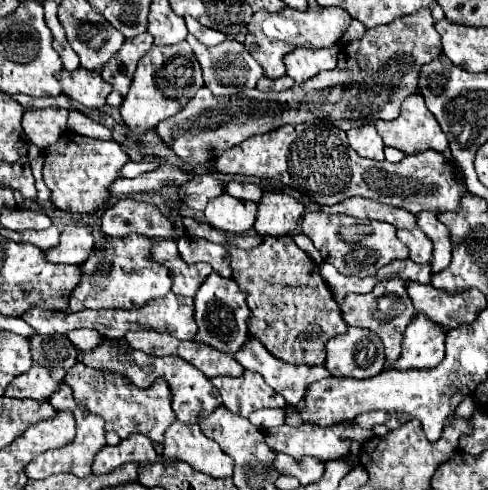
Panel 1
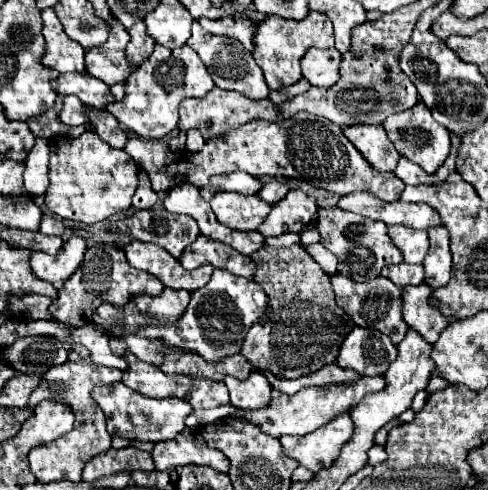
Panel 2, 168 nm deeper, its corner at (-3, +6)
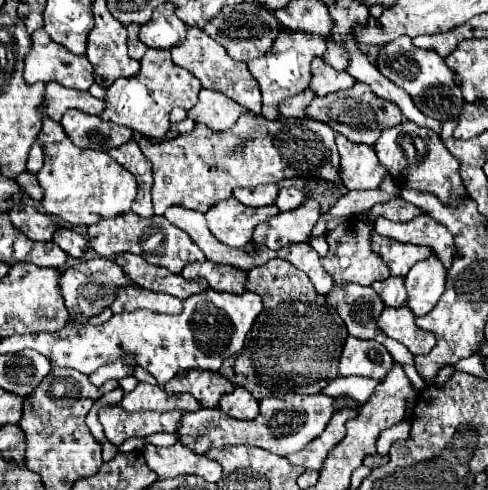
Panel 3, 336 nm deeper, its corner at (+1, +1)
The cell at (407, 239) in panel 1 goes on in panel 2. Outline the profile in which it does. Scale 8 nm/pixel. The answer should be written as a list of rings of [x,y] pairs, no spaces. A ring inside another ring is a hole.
[[[391,225],[389,237],[401,249],[405,263],[421,263],[429,251],[429,239],[425,231],[409,229],[405,225]]]

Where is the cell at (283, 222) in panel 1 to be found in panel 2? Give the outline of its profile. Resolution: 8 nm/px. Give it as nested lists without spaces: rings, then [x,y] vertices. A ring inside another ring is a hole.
[[[293,189],[283,201],[273,205],[269,217],[259,225],[259,233],[265,237],[277,237],[289,231],[297,233],[317,215],[317,209],[319,207],[313,195]]]

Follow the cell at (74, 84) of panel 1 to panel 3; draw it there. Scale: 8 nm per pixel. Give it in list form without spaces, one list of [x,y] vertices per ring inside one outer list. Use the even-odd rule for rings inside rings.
[[[49,82],[47,90],[45,90],[45,116],[53,118],[53,120],[61,120],[61,116],[65,114],[65,110],[69,108],[77,108],[85,114],[95,114],[99,116],[105,108],[105,102],[91,96],[87,90],[73,90],[73,88],[65,88],[59,82]]]

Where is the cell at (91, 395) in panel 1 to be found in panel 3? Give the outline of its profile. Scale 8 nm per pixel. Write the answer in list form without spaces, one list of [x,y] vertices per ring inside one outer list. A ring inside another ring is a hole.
[[[119,404],[99,408],[99,422],[103,424],[107,440],[115,446],[121,446],[133,436],[143,438],[153,432],[177,432],[181,416],[181,410],[171,410],[169,414],[155,414],[151,410],[127,412]]]

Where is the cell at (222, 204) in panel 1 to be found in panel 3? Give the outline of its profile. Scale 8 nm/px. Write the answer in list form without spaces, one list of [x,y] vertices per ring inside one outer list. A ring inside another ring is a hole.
[[[227,198],[211,206],[205,218],[211,234],[219,242],[225,242],[227,246],[233,246],[233,248],[243,248],[247,242],[251,242],[251,234],[255,226],[275,214],[279,214],[275,206],[251,208],[251,206],[243,206],[235,198]]]

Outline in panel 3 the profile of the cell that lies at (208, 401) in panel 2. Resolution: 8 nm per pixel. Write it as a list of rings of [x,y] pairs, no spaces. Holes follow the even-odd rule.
[[[139,382],[133,392],[127,392],[121,400],[125,410],[155,410],[155,412],[169,412],[169,410],[183,410],[195,412],[203,410],[203,404],[197,402],[191,394],[167,394],[161,386],[143,384]]]

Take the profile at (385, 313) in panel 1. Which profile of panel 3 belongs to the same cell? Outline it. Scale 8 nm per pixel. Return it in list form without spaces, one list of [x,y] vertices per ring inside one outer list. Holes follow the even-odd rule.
[[[347,282],[347,284],[333,284],[331,292],[329,292],[325,298],[327,298],[327,304],[329,304],[331,308],[335,308],[337,314],[343,318],[343,322],[345,322],[345,326],[347,326],[347,330],[349,330],[351,336],[363,338],[363,340],[377,340],[377,342],[381,342],[381,344],[389,350],[389,354],[393,356],[395,362],[403,362],[403,368],[407,370],[407,376],[411,378],[411,382],[415,384],[415,388],[417,388],[417,390],[423,390],[423,388],[425,388],[423,378],[419,376],[417,368],[413,366],[413,364],[415,364],[415,362],[413,362],[413,354],[411,354],[401,342],[395,342],[393,338],[389,338],[387,334],[383,334],[383,330],[379,330],[377,318],[379,318],[379,314],[383,312],[385,304],[383,304],[383,300],[379,298],[379,294],[377,294],[371,286],[365,288],[365,286],[349,284],[349,282]]]

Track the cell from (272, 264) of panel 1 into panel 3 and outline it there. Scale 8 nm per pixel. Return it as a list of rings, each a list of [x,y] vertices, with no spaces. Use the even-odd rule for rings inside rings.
[[[283,258],[253,268],[247,274],[245,288],[259,294],[265,308],[251,334],[247,334],[243,352],[233,358],[231,368],[225,368],[225,376],[233,384],[251,390],[257,400],[267,398],[267,394],[321,392],[337,376],[343,342],[349,336],[341,316],[327,306],[325,296],[315,292],[309,276]]]

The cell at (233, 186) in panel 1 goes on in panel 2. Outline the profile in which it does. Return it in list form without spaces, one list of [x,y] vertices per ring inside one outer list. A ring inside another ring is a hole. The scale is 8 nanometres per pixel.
[[[271,181],[271,183],[263,185],[263,189],[259,191],[259,195],[257,195],[257,197],[261,197],[265,203],[273,205],[273,203],[281,201],[281,199],[287,195],[287,191],[289,191],[289,187],[287,187],[285,183],[279,183],[279,181]]]

